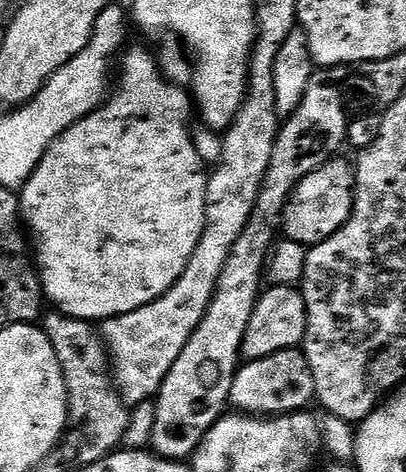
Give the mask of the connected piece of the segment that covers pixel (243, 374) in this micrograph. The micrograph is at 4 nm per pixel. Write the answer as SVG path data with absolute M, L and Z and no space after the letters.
M302 349L273 352L273 356L244 361L235 372L230 405L252 416L274 416L302 411L315 398L313 372Z

